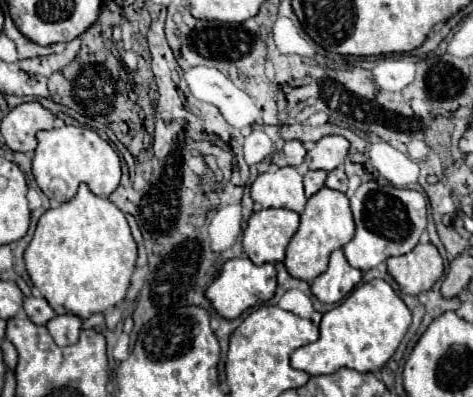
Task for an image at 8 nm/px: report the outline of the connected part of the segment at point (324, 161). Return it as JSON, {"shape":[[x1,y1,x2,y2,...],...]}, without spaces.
{"shape":[[323,136,313,150,307,152,305,162,311,170,335,170,343,164,349,150,349,142,343,136]]}

